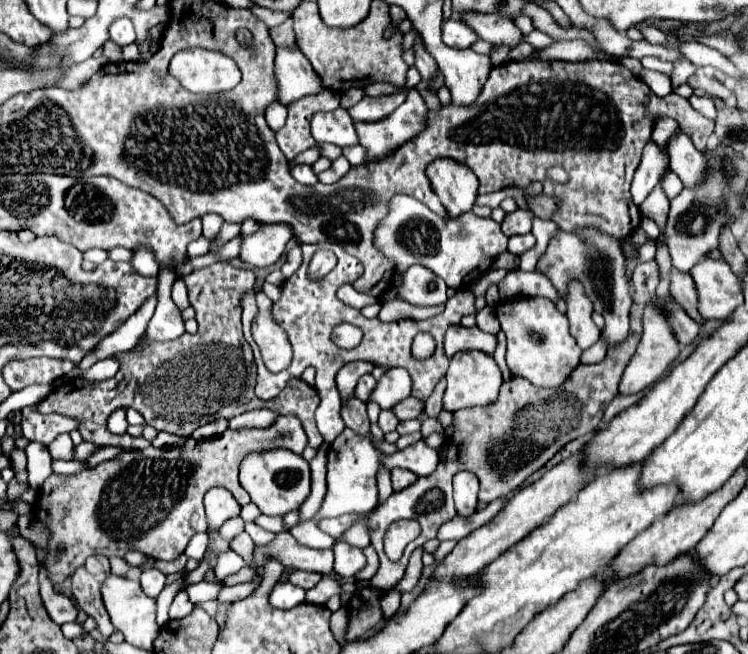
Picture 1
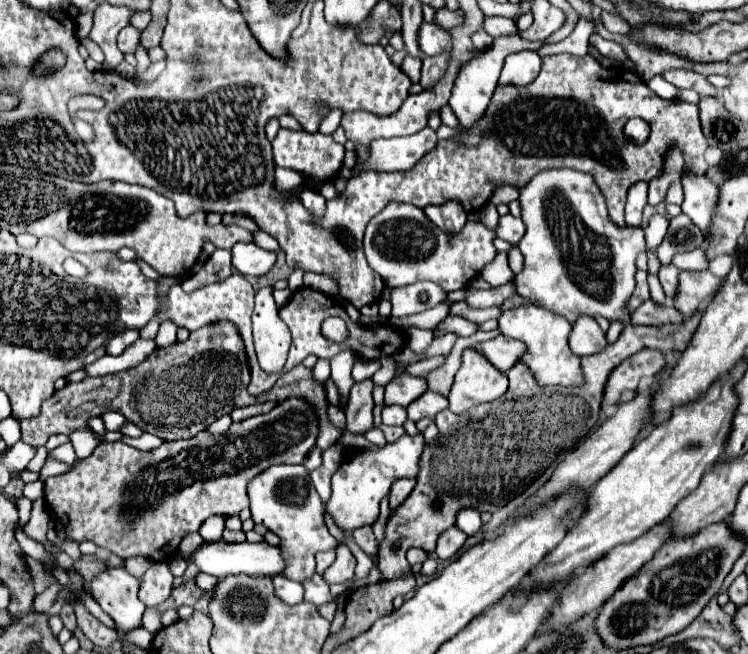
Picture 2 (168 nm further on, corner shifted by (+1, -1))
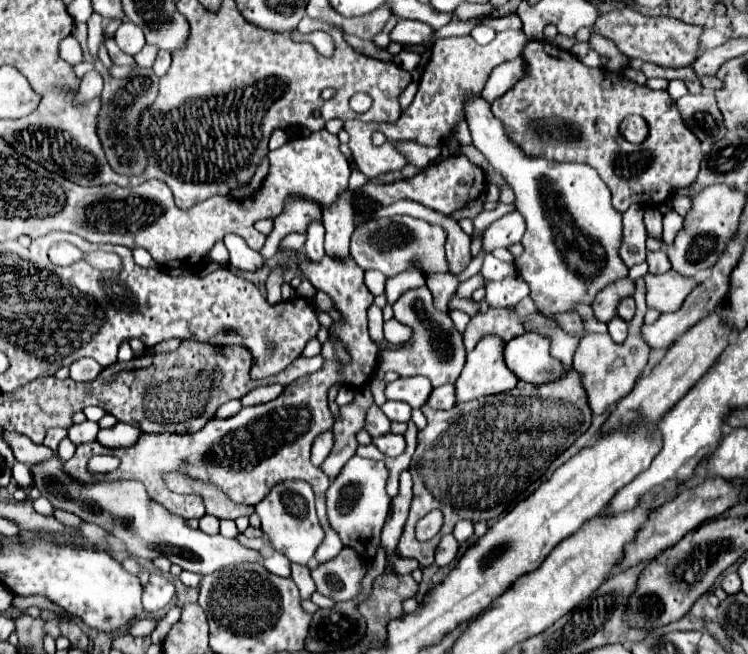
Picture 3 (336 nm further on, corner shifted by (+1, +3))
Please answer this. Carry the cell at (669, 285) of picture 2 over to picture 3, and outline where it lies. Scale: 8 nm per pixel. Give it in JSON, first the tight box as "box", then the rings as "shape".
{"box":[646,250,672,274],"shape":[[[646,250],[646,262],[648,262],[648,272],[650,274],[664,274],[672,268],[666,252],[662,252],[662,250],[656,250],[656,252]]]}

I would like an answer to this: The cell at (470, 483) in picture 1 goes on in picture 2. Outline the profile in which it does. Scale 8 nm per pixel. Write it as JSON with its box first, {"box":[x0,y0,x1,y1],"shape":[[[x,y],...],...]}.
{"box":[456,508,482,536],"shape":[[[462,508],[462,510],[458,512],[456,526],[458,526],[460,530],[464,530],[468,536],[476,534],[476,532],[482,528],[482,520],[480,520],[480,514],[476,512],[476,508]]]}

